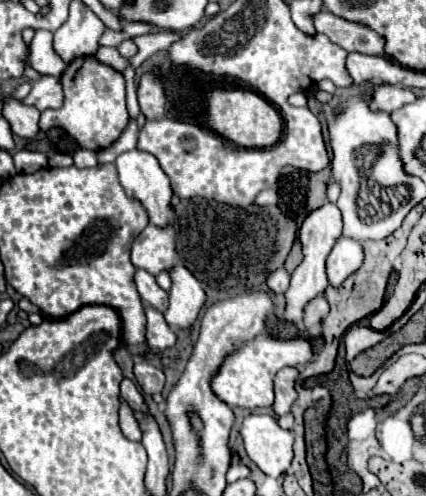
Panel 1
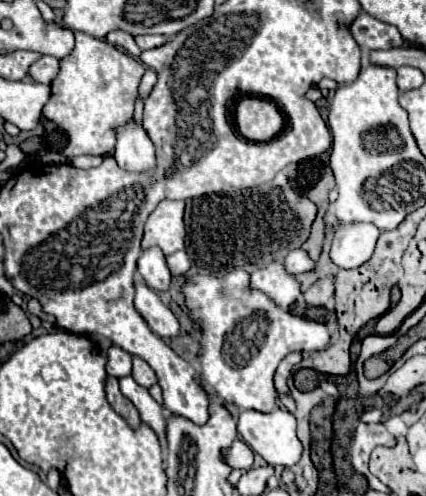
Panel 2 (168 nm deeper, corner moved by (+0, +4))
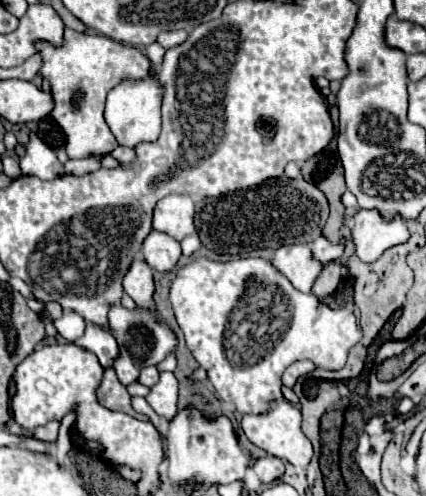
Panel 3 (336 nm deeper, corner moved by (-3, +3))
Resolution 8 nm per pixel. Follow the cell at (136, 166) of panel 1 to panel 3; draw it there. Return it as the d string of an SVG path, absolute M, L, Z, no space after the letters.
M147 75L145 79L125 79L109 91L105 121L119 145L135 147L139 141L155 141L155 137L159 137L163 95L165 89L155 75Z

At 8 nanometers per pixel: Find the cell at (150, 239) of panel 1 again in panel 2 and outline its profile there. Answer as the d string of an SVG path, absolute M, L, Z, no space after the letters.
M162 200L156 210L148 216L142 236L142 248L158 246L164 256L170 256L184 248L184 202L182 200Z

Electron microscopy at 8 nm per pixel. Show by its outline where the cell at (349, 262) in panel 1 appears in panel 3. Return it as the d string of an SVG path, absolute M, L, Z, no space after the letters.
M359 209L351 237L357 257L365 263L371 263L377 261L389 247L407 243L409 229L401 217L385 221L377 209Z

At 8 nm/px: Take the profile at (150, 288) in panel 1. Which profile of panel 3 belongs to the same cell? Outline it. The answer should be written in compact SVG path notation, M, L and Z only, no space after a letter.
M153 229L145 237L145 241L141 245L141 253L143 253L145 261L151 265L151 269L171 271L181 257L181 245L179 245L179 241L175 241L167 233Z

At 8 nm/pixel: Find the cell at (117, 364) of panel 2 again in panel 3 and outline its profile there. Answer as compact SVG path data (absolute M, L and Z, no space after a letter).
M87 323L87 329L85 329L85 335L77 341L77 345L83 345L87 351L95 353L99 363L107 369L107 367L113 367L113 361L115 361L115 353L119 353L117 349L117 341L115 337L101 325L95 325L95 323Z

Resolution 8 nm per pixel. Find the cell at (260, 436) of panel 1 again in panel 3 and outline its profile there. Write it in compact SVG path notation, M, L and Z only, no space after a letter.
M289 401L273 403L271 409L263 415L243 415L241 427L251 443L265 449L269 455L275 455L283 461L289 461L291 465L307 467L311 457L313 457L311 441L301 431L301 411L295 405L291 405Z

